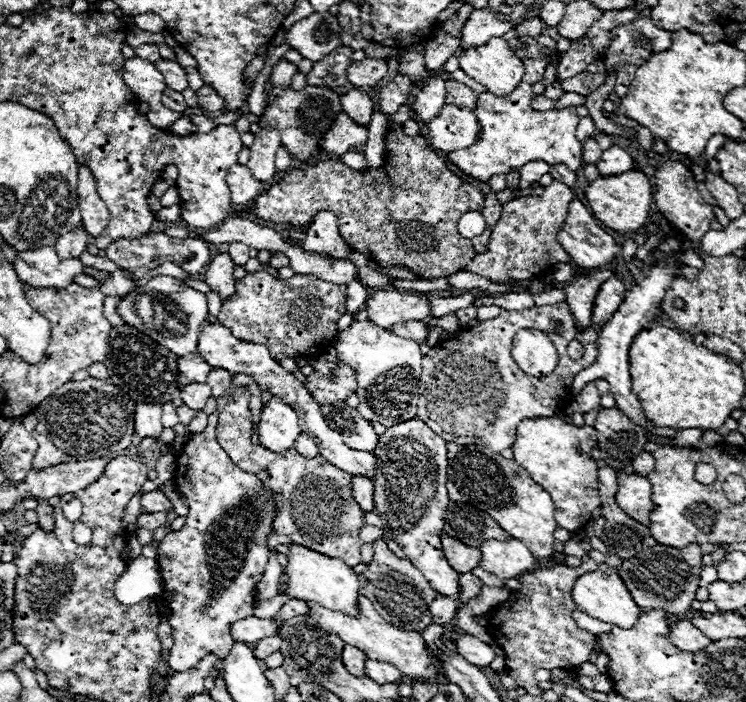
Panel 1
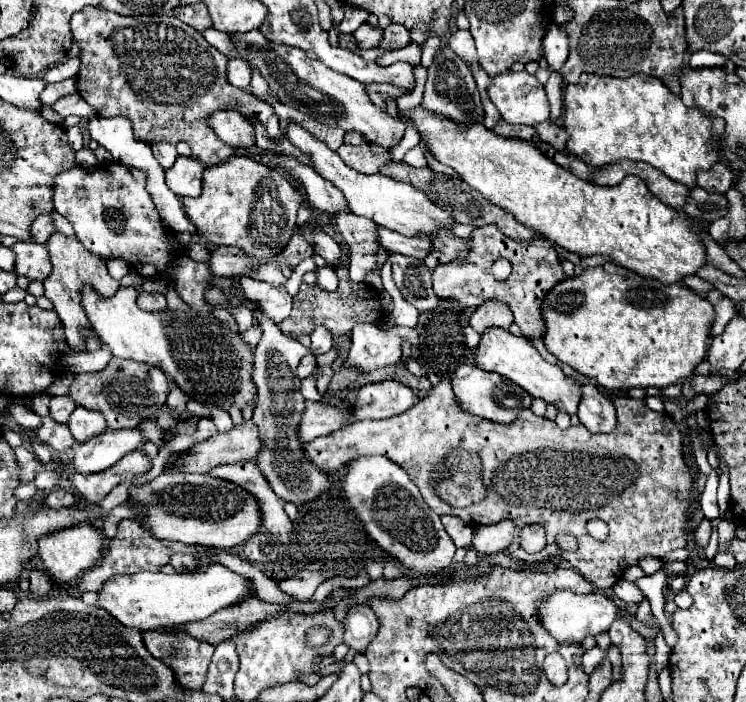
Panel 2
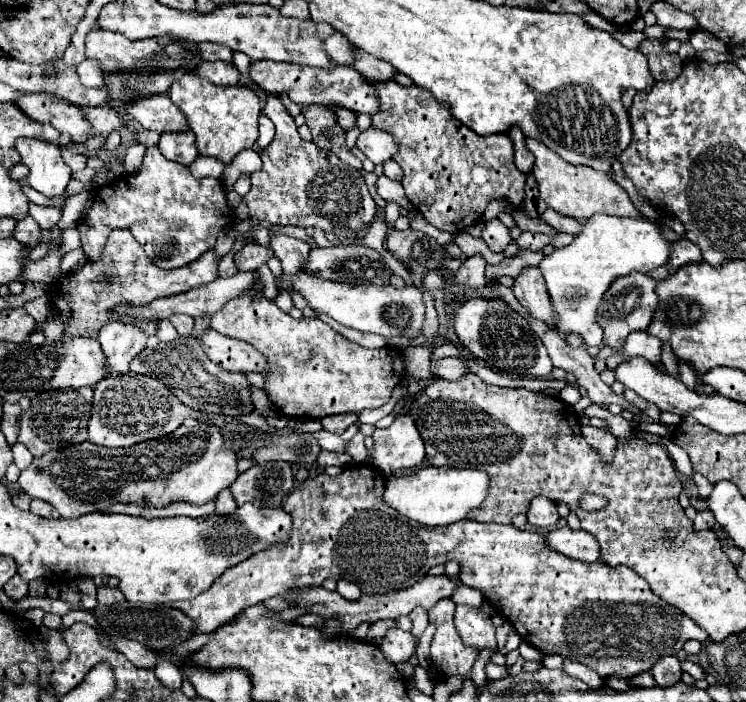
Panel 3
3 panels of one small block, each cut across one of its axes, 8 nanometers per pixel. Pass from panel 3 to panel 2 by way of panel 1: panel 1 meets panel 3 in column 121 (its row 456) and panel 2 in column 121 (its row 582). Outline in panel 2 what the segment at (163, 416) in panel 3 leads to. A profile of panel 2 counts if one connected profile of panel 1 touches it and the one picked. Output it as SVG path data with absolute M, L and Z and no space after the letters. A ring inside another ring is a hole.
M106 430L88 442L82 442L74 454L74 470L80 474L96 474L114 466L128 452L140 448L144 436L140 430Z

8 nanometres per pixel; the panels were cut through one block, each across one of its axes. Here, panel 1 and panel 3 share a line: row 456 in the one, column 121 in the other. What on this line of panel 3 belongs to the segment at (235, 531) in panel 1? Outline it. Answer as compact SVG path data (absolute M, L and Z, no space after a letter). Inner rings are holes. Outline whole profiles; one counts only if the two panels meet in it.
M156 146L146 150L138 172L120 176L92 194L90 210L78 220L82 250L96 260L106 244L114 224L126 224L140 242L146 256L160 268L180 268L212 250L220 230L234 224L234 212L226 202L222 182L216 178L192 178L190 170L178 162L166 160Z

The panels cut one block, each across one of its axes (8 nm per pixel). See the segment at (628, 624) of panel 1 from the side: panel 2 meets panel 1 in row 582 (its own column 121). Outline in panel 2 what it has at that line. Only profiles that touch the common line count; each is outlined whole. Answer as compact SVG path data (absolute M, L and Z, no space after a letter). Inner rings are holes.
M210 564L206 572L172 576L162 572L138 572L128 576L116 574L98 592L98 606L108 610L108 614L112 614L120 624L140 632L150 632L204 620L210 614L232 606L238 598L244 596L246 590L246 578L222 564Z

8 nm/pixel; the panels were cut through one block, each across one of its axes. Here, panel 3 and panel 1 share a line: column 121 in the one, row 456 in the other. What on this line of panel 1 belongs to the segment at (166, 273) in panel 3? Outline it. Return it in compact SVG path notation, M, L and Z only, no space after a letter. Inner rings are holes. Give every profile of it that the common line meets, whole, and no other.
M240 388L238 392L232 394L230 402L220 414L216 438L224 448L224 452L242 470L246 472L266 470L270 474L268 488L274 492L276 500L276 516L272 522L272 530L276 534L288 536L294 544L306 546L330 558L344 560L354 568L356 564L362 562L360 546L364 542L360 540L360 528L364 526L364 510L352 496L352 476L342 472L340 468L334 468L322 456L304 458L294 448L290 448L290 452L276 454L270 452L268 448L252 444L250 436L254 422L250 418L248 400L250 400L248 390Z

